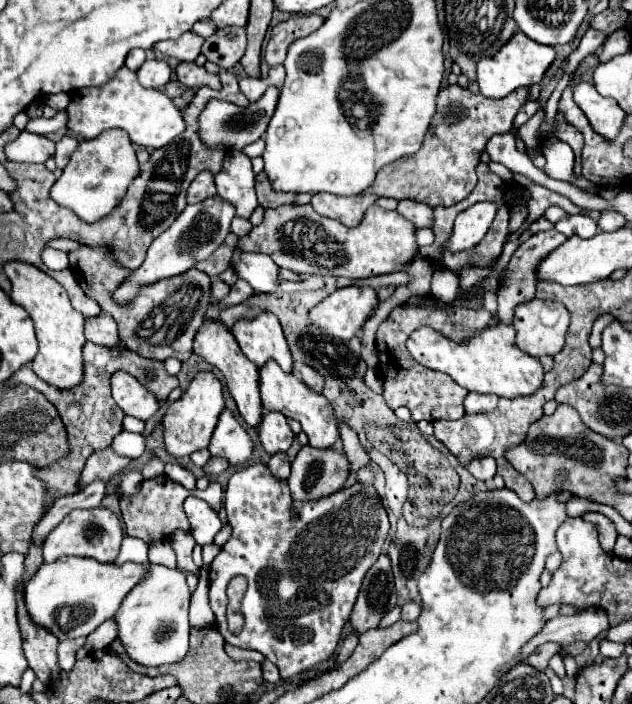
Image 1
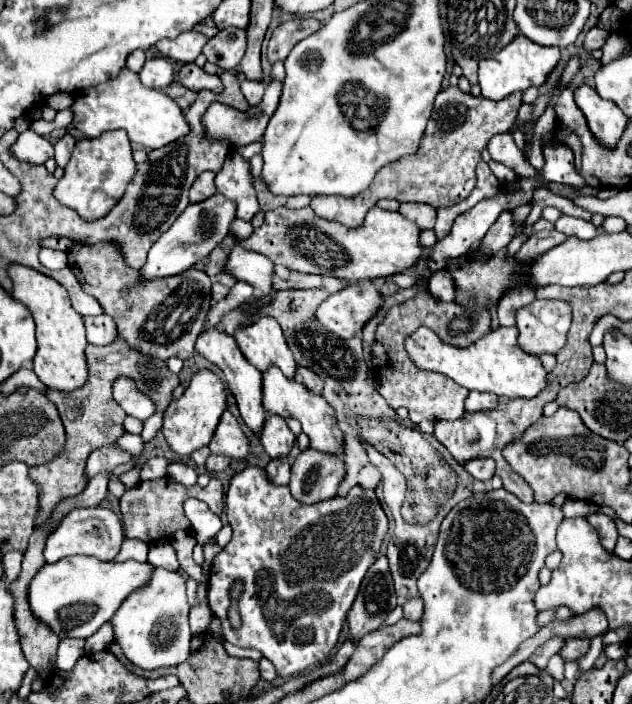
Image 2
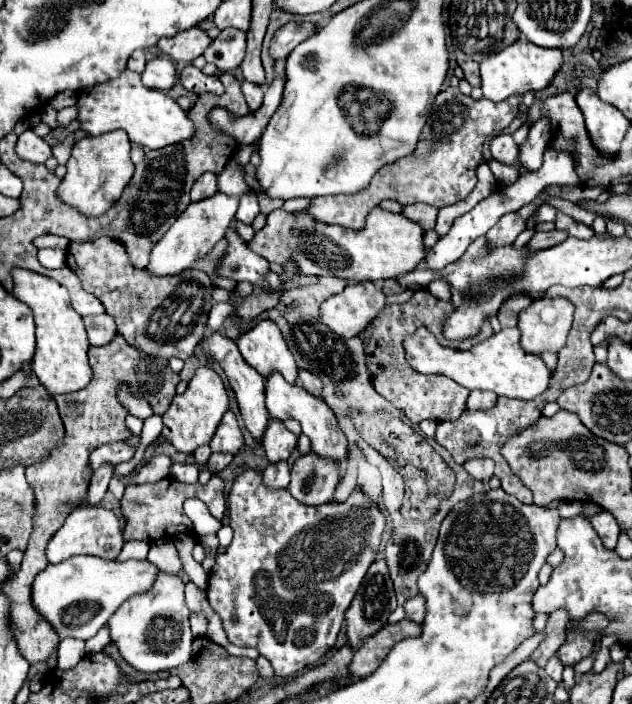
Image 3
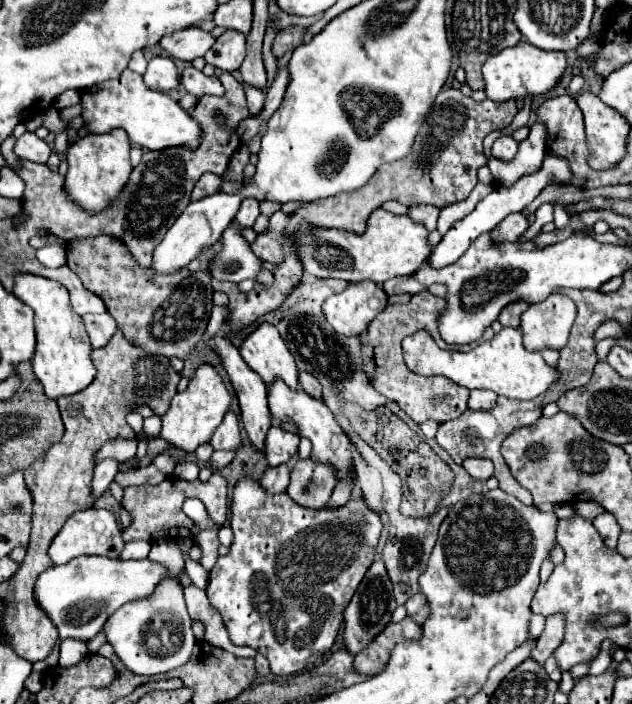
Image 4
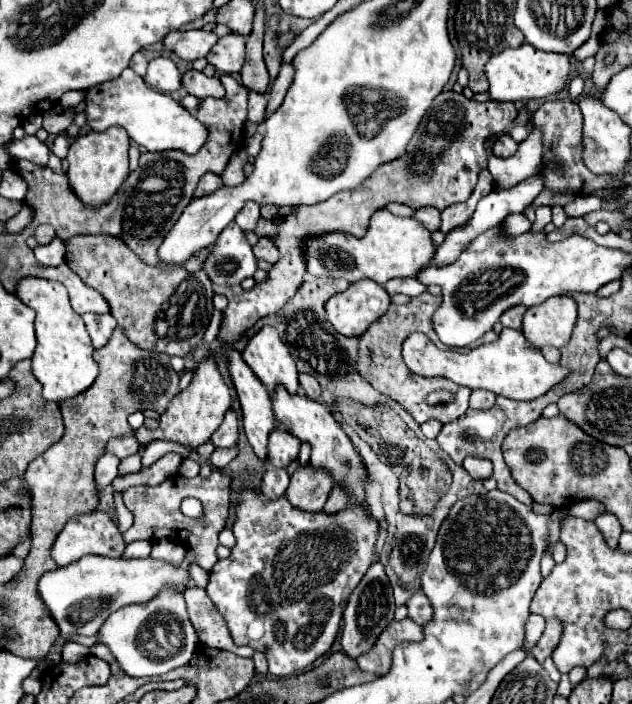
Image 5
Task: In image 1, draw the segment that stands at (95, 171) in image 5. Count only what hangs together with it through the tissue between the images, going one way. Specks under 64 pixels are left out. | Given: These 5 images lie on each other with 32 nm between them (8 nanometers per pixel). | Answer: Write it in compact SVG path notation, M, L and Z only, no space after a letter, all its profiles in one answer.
M108 130L96 136L96 140L82 140L72 152L68 166L50 190L56 204L70 208L84 222L98 222L108 216L120 200L126 196L130 182L140 174L136 150L126 132Z

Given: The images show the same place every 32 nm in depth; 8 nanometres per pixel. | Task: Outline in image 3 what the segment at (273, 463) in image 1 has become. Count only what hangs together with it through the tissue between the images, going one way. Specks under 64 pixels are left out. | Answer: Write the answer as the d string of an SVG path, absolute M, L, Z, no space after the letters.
M286 460L278 462L278 464L268 464L268 468L264 470L264 482L270 488L286 488L290 482L290 466Z

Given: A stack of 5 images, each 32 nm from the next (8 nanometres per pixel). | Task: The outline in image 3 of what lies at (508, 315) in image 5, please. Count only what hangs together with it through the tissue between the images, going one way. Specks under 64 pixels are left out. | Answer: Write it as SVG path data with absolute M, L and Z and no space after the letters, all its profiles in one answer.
M514 294L506 298L498 310L498 320L502 326L516 326L516 316L520 310L524 310L534 298L530 294Z

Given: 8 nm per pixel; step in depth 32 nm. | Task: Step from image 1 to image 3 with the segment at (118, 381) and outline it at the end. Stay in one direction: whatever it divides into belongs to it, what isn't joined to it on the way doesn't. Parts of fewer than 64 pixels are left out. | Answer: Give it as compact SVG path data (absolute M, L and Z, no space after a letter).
M124 382L118 386L116 396L118 396L120 404L126 408L126 412L128 412L128 414L132 414L132 416L136 416L136 418L146 420L148 416L152 416L152 414L154 414L154 412L152 412L150 402L148 402L148 400L144 400L142 396L134 396L134 394L132 394L132 390L128 388L128 384L124 384Z

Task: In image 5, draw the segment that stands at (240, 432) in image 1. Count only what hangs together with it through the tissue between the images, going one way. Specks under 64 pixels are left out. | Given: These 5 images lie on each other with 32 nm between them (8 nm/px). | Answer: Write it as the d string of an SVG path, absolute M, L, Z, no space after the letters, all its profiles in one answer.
M228 410L220 428L212 434L212 444L216 448L232 448L238 444L238 418L234 410Z

